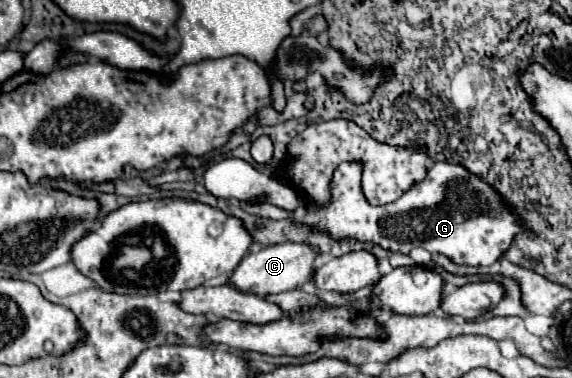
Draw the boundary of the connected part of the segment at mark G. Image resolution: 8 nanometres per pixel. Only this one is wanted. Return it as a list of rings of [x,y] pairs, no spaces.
[[[360,161],[338,165],[330,181],[330,203],[322,205],[314,199],[302,199],[292,221],[306,225],[312,231],[328,233],[334,241],[370,241],[390,253],[402,255],[410,255],[412,249],[424,247],[430,253],[446,255],[456,265],[474,267],[492,265],[504,257],[516,235],[528,231],[520,215],[504,203],[502,195],[460,163],[436,161],[418,187],[412,187],[400,199],[378,207],[370,205],[364,197],[360,183],[362,169]]]

